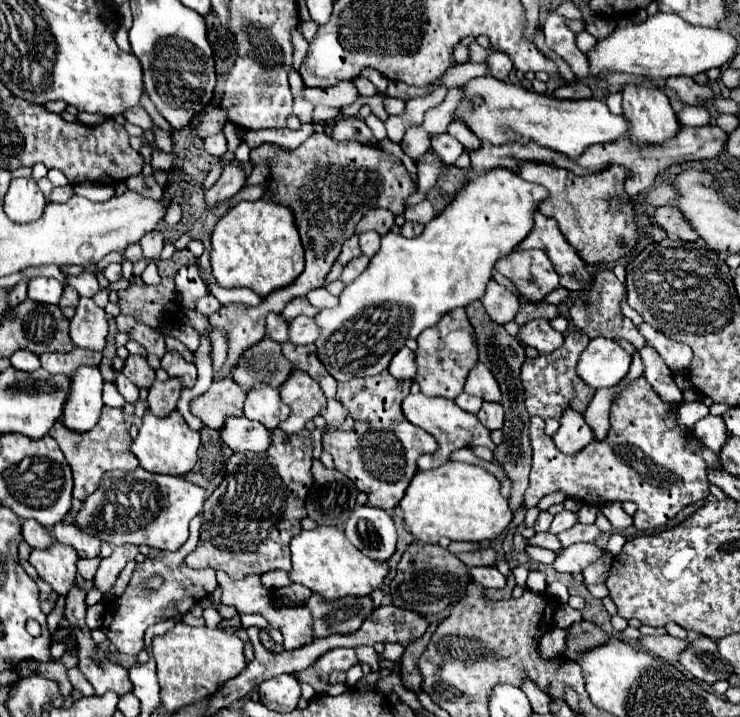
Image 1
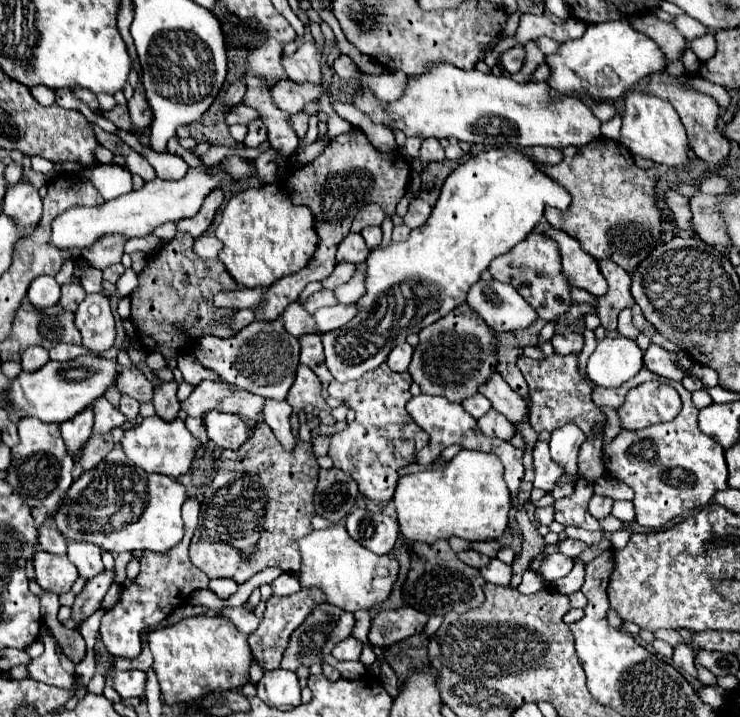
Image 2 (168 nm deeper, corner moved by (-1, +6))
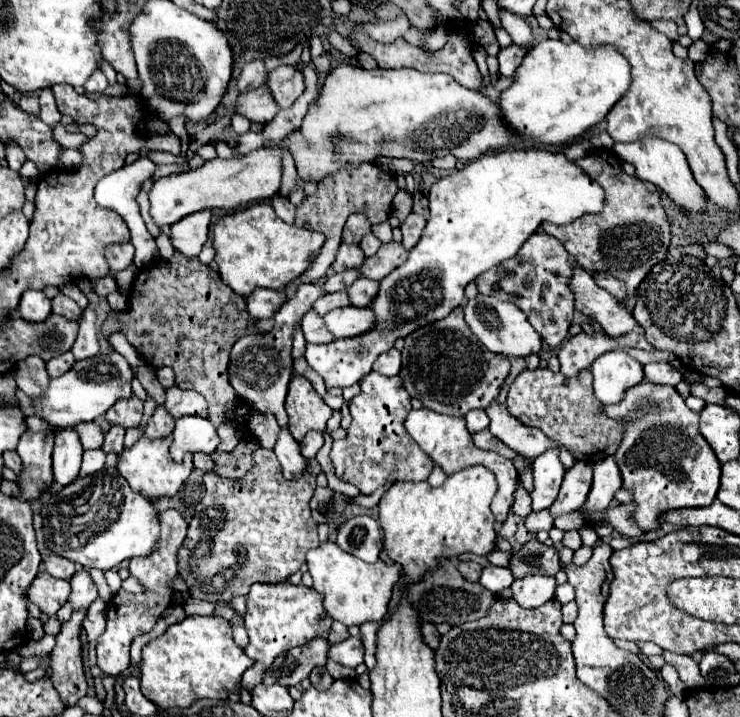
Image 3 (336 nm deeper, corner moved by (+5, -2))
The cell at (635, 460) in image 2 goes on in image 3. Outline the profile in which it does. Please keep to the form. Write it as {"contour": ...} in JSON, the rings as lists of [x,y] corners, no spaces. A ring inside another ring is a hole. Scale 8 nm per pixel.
{"contour":[[[642,379],[642,383],[624,393],[620,403],[602,407],[602,413],[613,419],[622,419],[636,409],[642,397],[654,399],[658,403],[658,411],[644,415],[634,425],[628,425],[626,437],[614,457],[622,473],[622,487],[632,491],[634,497],[636,509],[632,517],[638,527],[648,533],[662,525],[660,517],[668,511],[712,505],[720,487],[720,461],[698,433],[698,413],[690,411],[678,391],[670,385],[656,385]]]}

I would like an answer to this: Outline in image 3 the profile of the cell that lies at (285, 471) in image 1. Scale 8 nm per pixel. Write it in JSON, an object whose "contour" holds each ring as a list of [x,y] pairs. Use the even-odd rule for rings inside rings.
{"contour":[[[258,447],[254,451],[254,465],[242,479],[220,477],[214,471],[204,475],[206,493],[202,501],[196,505],[194,517],[188,527],[188,535],[178,551],[180,575],[186,581],[190,595],[202,601],[230,601],[236,595],[246,595],[254,583],[278,583],[288,579],[292,573],[300,569],[304,563],[304,555],[308,549],[318,547],[318,523],[312,521],[310,515],[310,499],[316,489],[316,475],[320,473],[320,465],[316,459],[308,461],[306,471],[296,479],[288,481],[280,473],[280,463],[270,449]]]}

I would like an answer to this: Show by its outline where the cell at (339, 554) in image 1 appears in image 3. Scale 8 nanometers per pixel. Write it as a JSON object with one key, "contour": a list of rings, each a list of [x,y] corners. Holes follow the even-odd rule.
{"contour":[[[324,541],[306,553],[306,565],[314,579],[314,589],[324,595],[326,613],[344,625],[362,625],[366,621],[380,621],[392,597],[394,583],[402,575],[398,563],[366,563],[350,553],[344,553],[334,541]]]}

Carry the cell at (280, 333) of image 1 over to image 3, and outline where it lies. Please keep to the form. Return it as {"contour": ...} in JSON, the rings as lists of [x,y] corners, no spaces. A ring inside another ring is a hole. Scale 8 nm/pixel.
{"contour":[[[308,311],[302,319],[302,329],[304,329],[304,337],[308,343],[328,343],[332,341],[332,333],[326,329],[322,317],[316,311]]]}

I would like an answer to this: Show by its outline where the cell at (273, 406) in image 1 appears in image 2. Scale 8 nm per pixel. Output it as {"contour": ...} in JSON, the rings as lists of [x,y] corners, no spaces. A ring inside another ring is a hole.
{"contour":[[[266,399],[264,421],[270,425],[270,429],[274,431],[276,439],[282,443],[284,449],[294,449],[296,445],[296,437],[292,435],[292,427],[290,427],[290,413],[292,413],[292,407],[286,401]]]}

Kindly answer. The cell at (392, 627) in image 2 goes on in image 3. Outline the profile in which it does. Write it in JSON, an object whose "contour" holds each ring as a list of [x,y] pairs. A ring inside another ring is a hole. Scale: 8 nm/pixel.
{"contour":[[[422,623],[422,625],[420,625],[420,631],[422,631],[424,643],[426,643],[430,649],[436,649],[438,643],[440,643],[440,633],[436,631],[436,625],[432,625],[432,623]]]}

